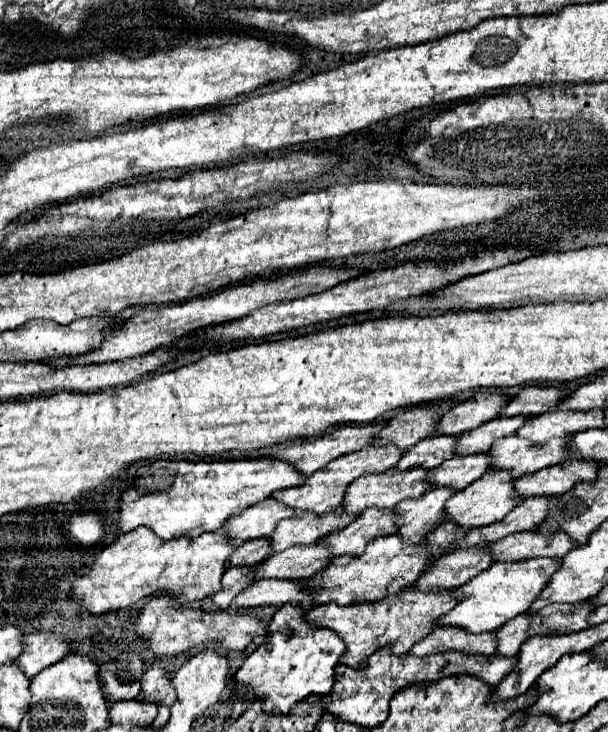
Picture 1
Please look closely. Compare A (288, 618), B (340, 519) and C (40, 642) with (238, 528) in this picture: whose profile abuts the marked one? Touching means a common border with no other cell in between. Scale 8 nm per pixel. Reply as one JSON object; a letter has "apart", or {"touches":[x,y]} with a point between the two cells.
{"A":"apart","B":{"touches":[281,520]},"C":"apart"}

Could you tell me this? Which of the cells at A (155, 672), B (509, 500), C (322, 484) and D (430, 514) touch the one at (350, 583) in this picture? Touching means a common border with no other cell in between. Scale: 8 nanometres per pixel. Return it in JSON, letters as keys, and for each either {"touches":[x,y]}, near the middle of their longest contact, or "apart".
{"A":"apart","B":{"touches":[458,523]},"C":"apart","D":{"touches":[422,537]}}

